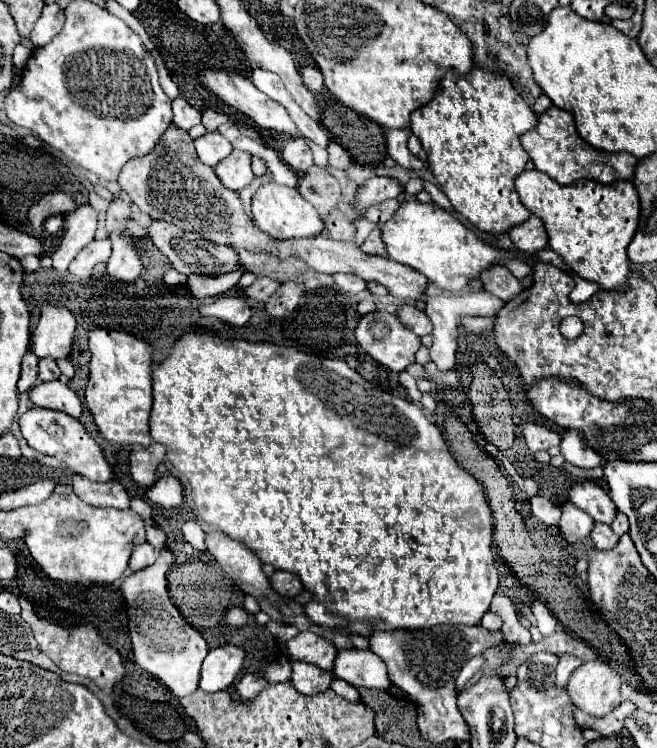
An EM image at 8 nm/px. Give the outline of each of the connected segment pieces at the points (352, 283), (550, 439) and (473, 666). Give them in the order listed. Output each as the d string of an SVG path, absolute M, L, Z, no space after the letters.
M333 274L335 284L345 290L345 292L361 292L365 290L365 280L361 280L359 276L351 276L351 274Z
M525 424L523 428L523 436L527 440L527 448L531 452L539 452L539 450L549 450L551 446L557 446L561 442L561 436L545 426L539 424Z
M475 656L475 658L471 658L463 668L461 668L461 672L459 672L459 676L457 676L457 684L455 684L455 688L457 688L457 692L461 692L463 690L463 686L465 686L465 682L481 668L481 664L483 664L485 660L483 660L483 656Z

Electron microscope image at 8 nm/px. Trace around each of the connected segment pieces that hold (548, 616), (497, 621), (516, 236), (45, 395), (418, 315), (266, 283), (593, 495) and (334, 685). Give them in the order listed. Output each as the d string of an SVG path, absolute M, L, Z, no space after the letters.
M533 602L531 612L533 612L533 616L537 620L537 628L541 630L543 636L549 636L549 634L553 634L557 630L557 620L555 620L555 616L551 614L551 610L545 604Z
M487 612L487 614L483 616L481 626L487 628L489 632L501 632L501 628L503 628L503 620L501 620L501 616L497 616L497 614L493 614L493 612Z
M531 216L527 222L515 226L509 232L509 238L525 254L537 254L539 250L545 250L549 246L547 230L543 228L543 222L537 216Z
M59 380L41 382L41 384L33 386L33 390L29 392L29 400L39 408L59 410L77 420L83 414L83 404L81 404L79 396L65 382L59 382Z
M401 306L397 312L399 312L397 316L399 316L401 324L403 324L405 328L413 330L419 338L431 334L433 326L431 326L431 320L425 316L425 312L417 310L415 306Z
M259 276L251 286L247 286L243 292L245 296L257 300L257 302L265 302L275 290L279 288L279 282L269 278L269 276Z
M589 480L577 482L571 488L569 502L573 502L575 506L579 506L587 514L591 514L591 518L595 522L611 524L615 520L615 516L617 516L617 506L611 502L607 492L599 484L589 482Z
M333 680L333 682L331 682L331 690L335 690L339 696L343 696L343 698L347 698L347 700L359 702L359 692L357 692L351 684L347 684L347 682L343 682L343 680Z

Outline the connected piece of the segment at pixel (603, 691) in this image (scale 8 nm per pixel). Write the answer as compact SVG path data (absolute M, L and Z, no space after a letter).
M603 660L581 664L569 678L571 702L583 712L599 718L621 704L621 676Z

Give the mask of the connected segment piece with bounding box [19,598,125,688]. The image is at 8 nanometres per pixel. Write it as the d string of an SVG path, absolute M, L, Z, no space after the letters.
M19 598L19 604L21 604L21 616L33 628L33 634L35 634L35 640L37 640L41 652L47 654L63 672L91 678L97 684L97 688L115 686L123 678L125 668L123 668L119 652L115 648L111 648L97 634L93 624L81 624L81 626L75 626L75 628L63 628L63 626L53 624L49 620L37 618L37 614L33 612L33 606L25 598Z

